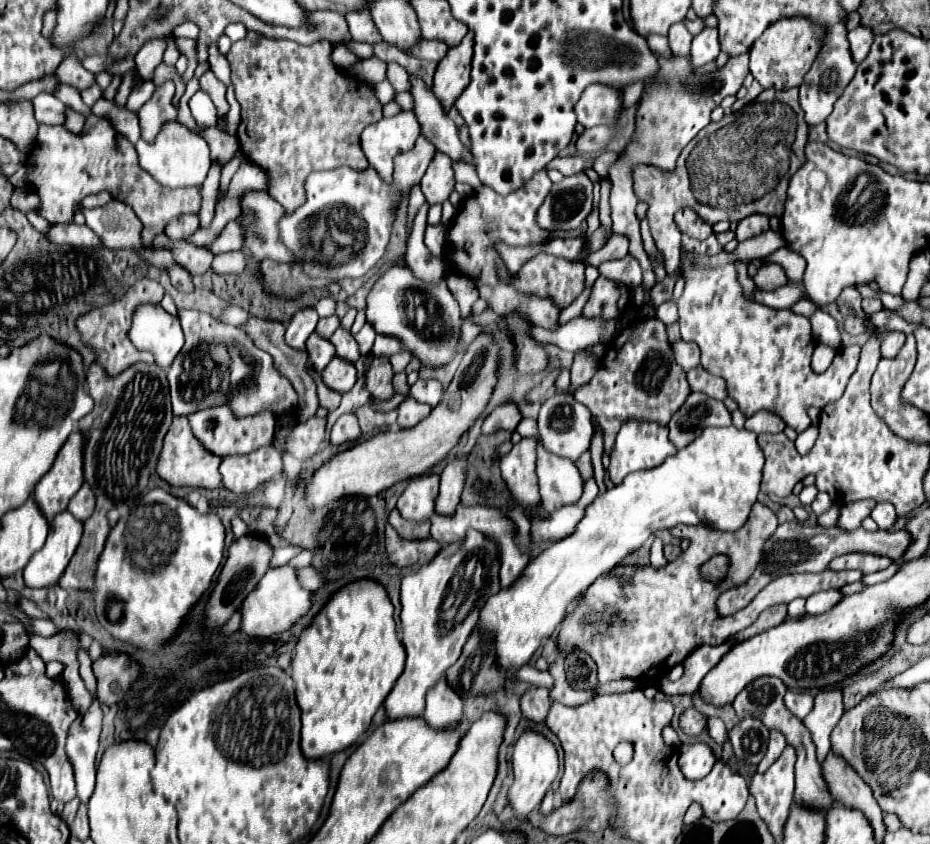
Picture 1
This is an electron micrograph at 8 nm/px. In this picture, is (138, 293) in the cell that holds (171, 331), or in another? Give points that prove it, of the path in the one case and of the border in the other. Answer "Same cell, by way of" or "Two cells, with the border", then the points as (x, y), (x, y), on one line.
Two cells, with the border (155, 363), (153, 353), (136, 349), (136, 346), (130, 341), (128, 331), (131, 327), (131, 316), (139, 304), (160, 304)

